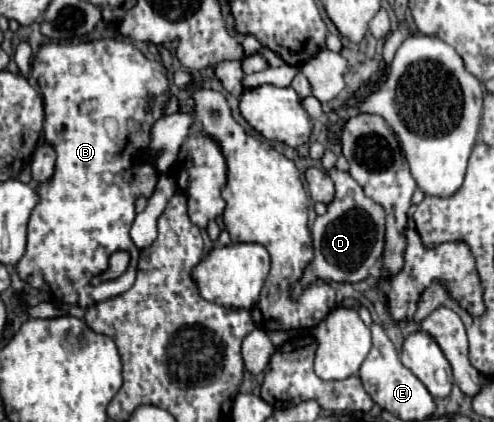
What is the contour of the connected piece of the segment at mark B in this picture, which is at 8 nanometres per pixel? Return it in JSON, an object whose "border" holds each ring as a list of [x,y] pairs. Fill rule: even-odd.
{"border":[[[115,38],[87,40],[79,44],[43,44],[39,46],[31,62],[31,74],[37,80],[43,96],[43,134],[45,142],[51,144],[57,152],[57,164],[51,182],[39,186],[41,202],[29,218],[27,252],[19,260],[17,272],[29,286],[47,292],[63,304],[89,308],[95,302],[123,294],[135,282],[139,250],[129,238],[129,228],[135,220],[135,200],[139,196],[151,198],[159,180],[155,164],[147,158],[151,126],[165,114],[165,106],[169,100],[169,78],[163,64],[145,58],[143,52],[131,42]],[[149,96],[153,96],[155,100],[151,102],[151,112],[145,112],[145,102]],[[117,250],[129,252],[131,260],[127,272],[113,280],[103,280],[101,284],[91,286],[91,278],[101,276],[109,268],[109,258]]]}

